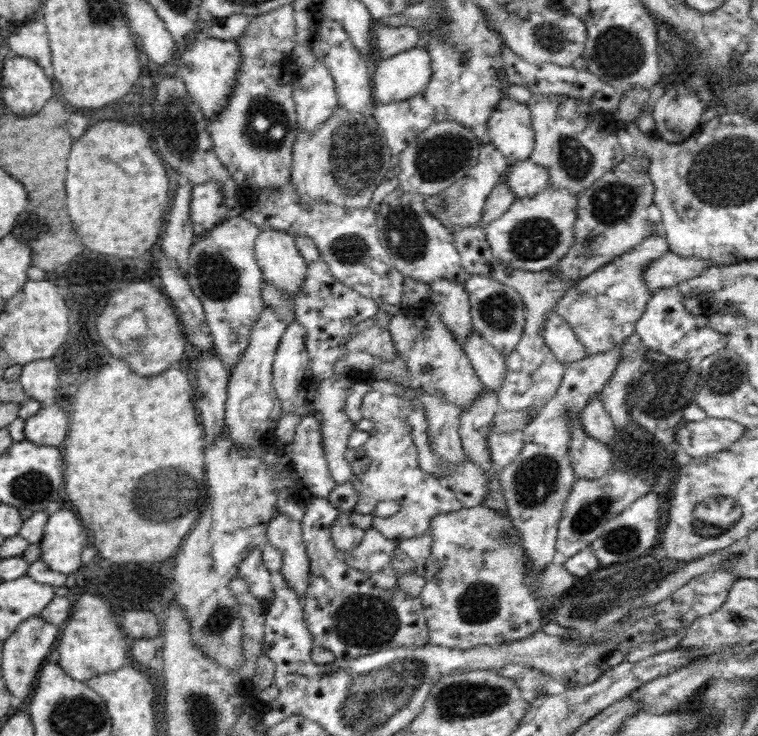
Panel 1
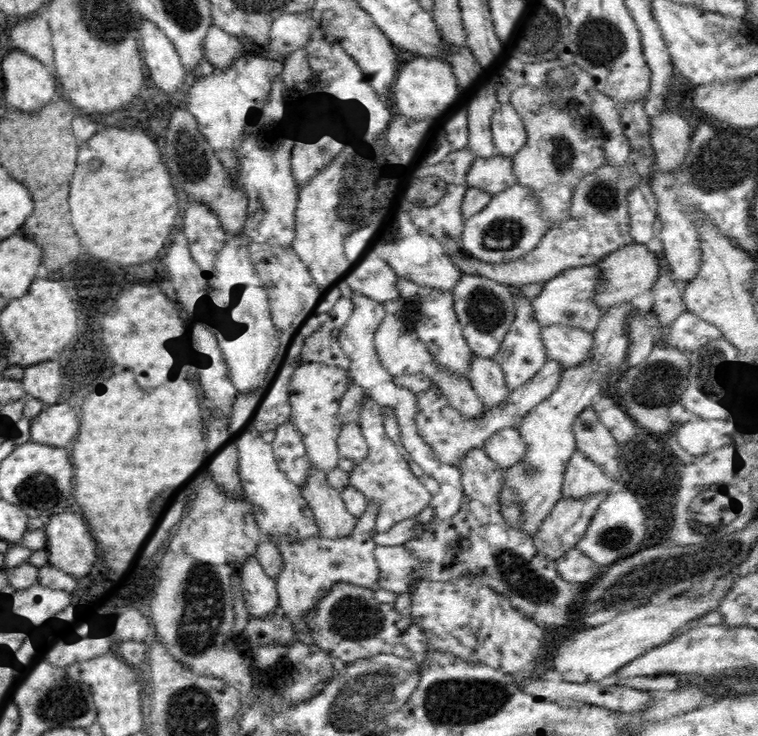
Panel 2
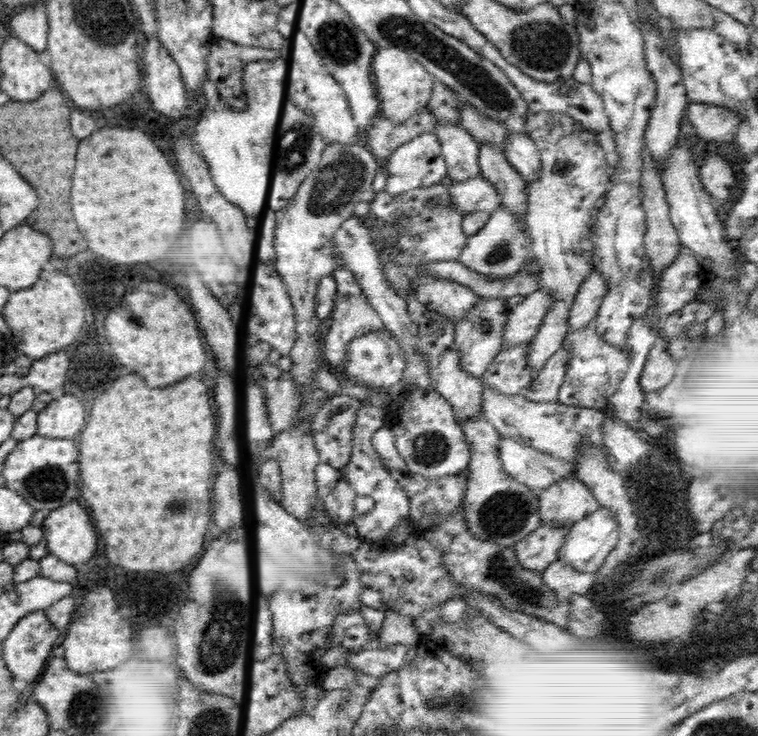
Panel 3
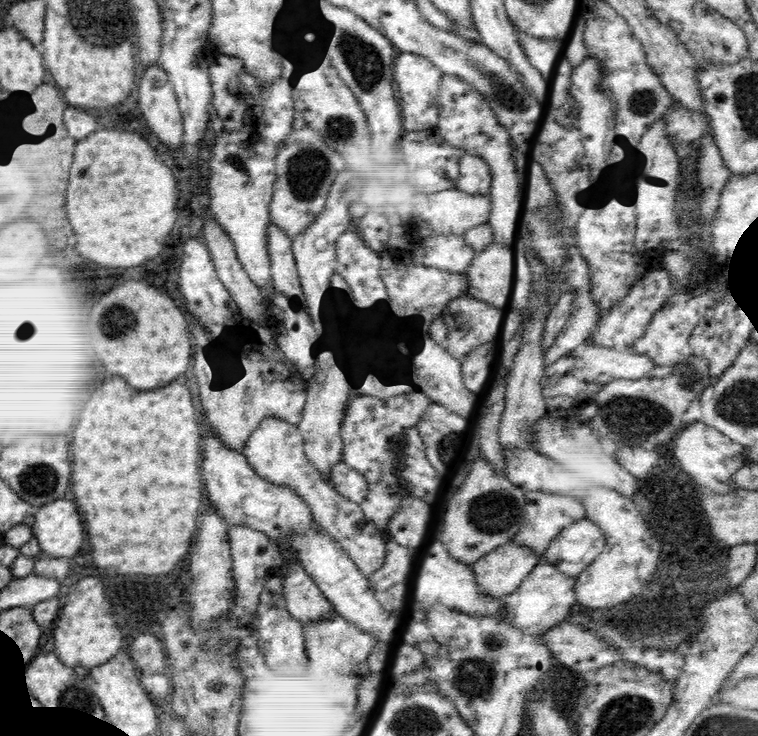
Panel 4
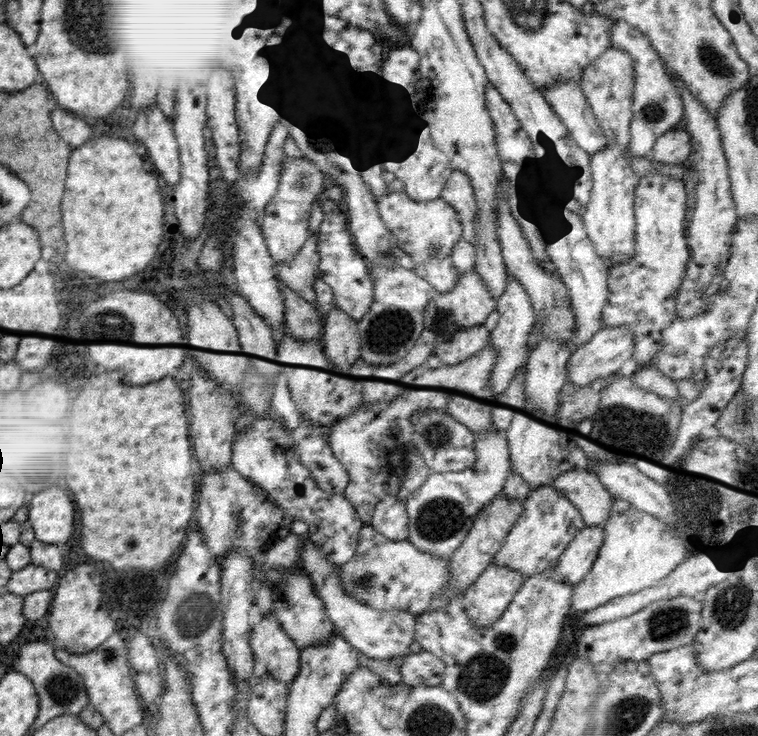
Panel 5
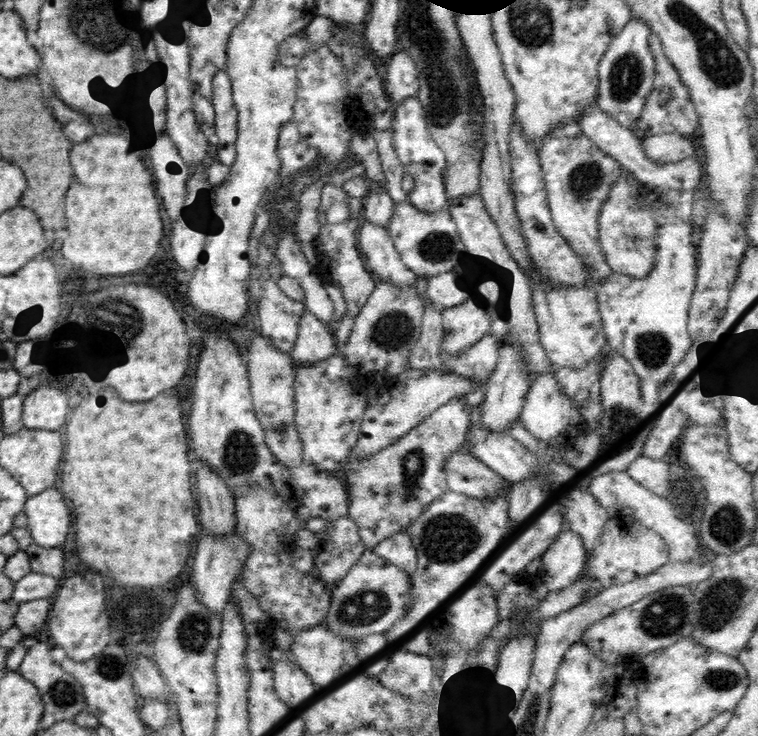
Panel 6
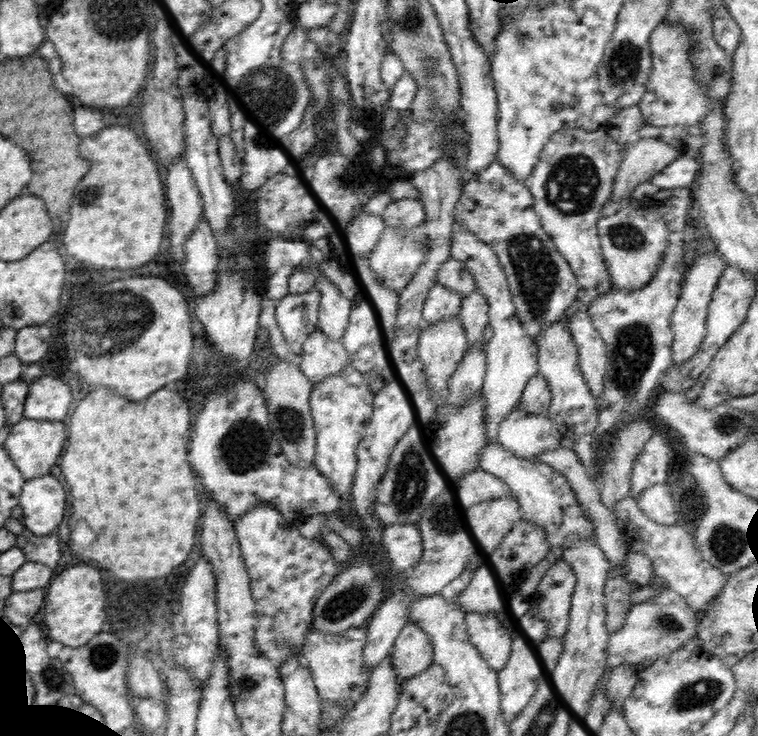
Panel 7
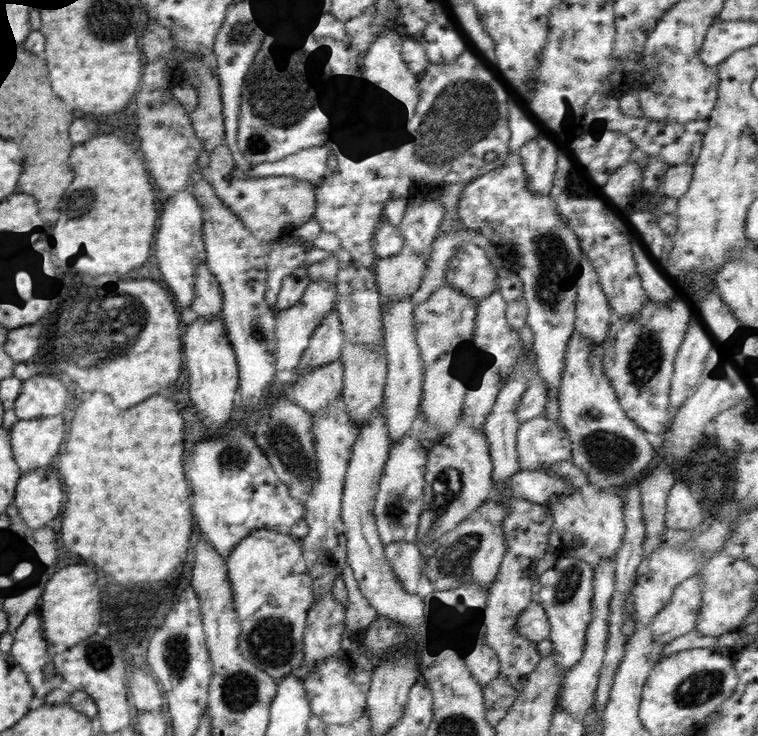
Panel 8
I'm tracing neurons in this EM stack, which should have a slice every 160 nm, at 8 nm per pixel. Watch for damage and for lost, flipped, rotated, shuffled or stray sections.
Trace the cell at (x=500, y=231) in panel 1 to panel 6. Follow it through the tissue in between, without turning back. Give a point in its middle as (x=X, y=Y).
(x=464, y=326)

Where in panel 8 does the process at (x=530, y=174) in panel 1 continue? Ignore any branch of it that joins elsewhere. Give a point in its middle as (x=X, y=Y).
(x=399, y=277)

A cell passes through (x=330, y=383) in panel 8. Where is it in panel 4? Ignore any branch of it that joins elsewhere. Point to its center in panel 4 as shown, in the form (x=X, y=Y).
(x=285, y=279)

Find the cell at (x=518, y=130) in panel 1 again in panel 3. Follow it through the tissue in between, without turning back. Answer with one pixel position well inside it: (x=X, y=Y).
(x=524, y=156)

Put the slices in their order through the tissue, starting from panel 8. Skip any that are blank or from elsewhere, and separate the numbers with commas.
8, 7, 6, 5, 4, 3, 2, 1

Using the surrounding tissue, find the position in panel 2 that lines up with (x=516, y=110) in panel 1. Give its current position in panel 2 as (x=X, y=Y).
(x=499, y=96)

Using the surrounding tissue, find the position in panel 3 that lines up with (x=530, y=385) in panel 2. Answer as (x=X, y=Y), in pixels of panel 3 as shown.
(x=531, y=390)

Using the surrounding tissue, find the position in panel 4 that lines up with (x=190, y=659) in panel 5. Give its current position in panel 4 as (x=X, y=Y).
(x=198, y=669)

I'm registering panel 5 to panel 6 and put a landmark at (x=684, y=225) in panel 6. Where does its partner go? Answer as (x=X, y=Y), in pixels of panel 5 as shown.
(x=677, y=229)

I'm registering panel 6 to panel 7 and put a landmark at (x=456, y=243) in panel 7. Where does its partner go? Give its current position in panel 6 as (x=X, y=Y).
(x=470, y=244)

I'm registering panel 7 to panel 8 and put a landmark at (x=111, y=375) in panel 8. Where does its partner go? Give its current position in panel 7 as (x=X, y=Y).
(x=117, y=372)

